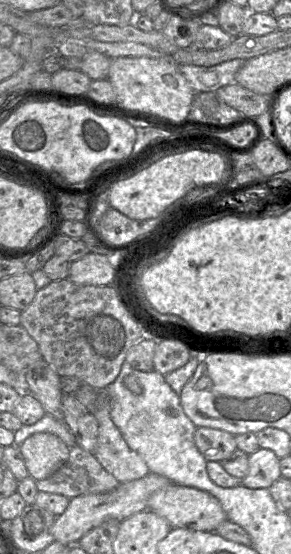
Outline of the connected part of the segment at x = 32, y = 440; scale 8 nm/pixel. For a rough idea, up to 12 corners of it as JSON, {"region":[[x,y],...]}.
{"region":[[35,433],[19,447],[28,474],[46,479],[68,460],[55,434]]}

